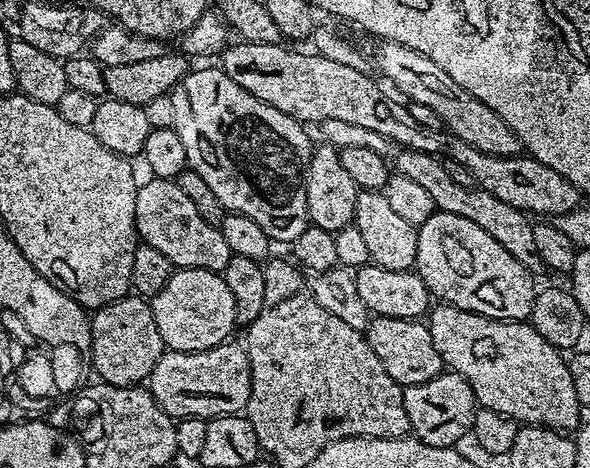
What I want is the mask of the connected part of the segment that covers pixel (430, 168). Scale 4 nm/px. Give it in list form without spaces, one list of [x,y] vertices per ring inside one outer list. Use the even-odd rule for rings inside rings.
[[[410,147],[402,151],[404,153],[397,154],[395,161],[393,157],[394,172],[405,179],[413,179],[413,183],[419,184],[424,191],[429,191],[438,212],[461,215],[461,219],[477,223],[481,231],[493,235],[493,239],[497,239],[497,243],[501,243],[501,247],[505,247],[505,251],[509,251],[509,255],[513,255],[513,259],[517,259],[517,263],[531,270],[532,274],[539,275],[539,272],[544,272],[543,260],[541,255],[537,255],[537,247],[533,240],[533,221],[526,212],[510,206],[487,190],[478,187],[466,189],[453,183],[438,156],[412,150]]]

